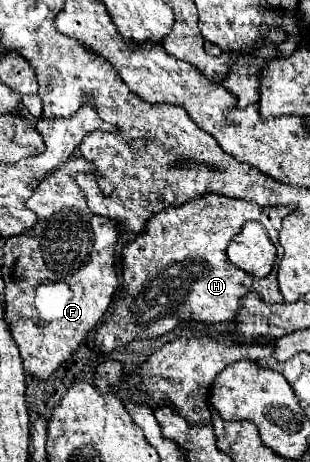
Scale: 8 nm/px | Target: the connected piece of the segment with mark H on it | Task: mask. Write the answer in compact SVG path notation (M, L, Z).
M217 193L201 195L181 207L169 207L165 211L155 213L149 219L147 235L139 235L131 245L123 249L123 289L121 297L115 303L113 313L101 323L95 333L95 347L103 353L111 353L121 345L131 343L133 339L153 339L163 337L173 331L181 319L193 319L197 323L227 323L237 317L241 309L241 299L247 293L257 293L265 303L283 303L277 273L269 273L269 277L251 277L245 271L229 265L227 259L227 245L233 235L241 229L245 221L273 221L273 231L281 229L283 217L293 213L291 205L277 205L277 207L259 207L255 203L233 199Z

